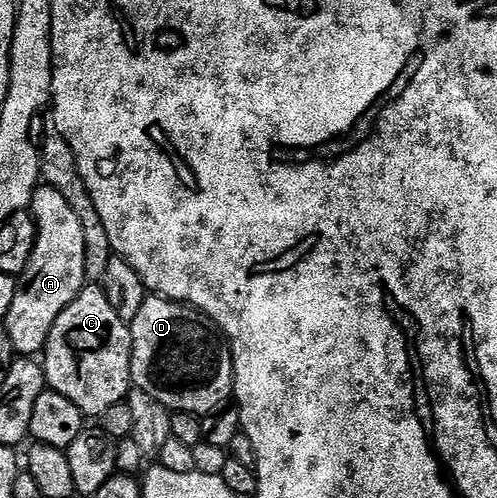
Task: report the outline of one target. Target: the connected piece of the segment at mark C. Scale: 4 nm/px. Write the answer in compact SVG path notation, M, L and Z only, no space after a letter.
M85 284L74 303L54 319L42 364L47 388L66 395L89 418L100 418L127 398L133 388L132 331L129 322L118 319L118 311L110 307L99 284Z

